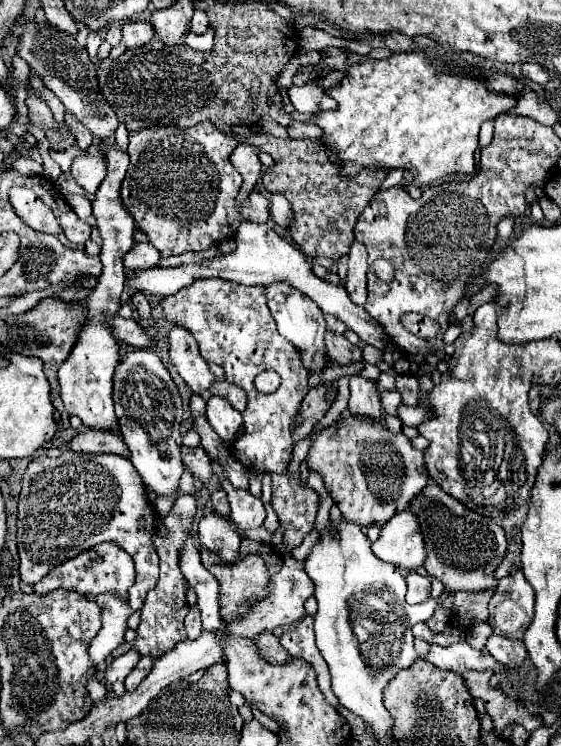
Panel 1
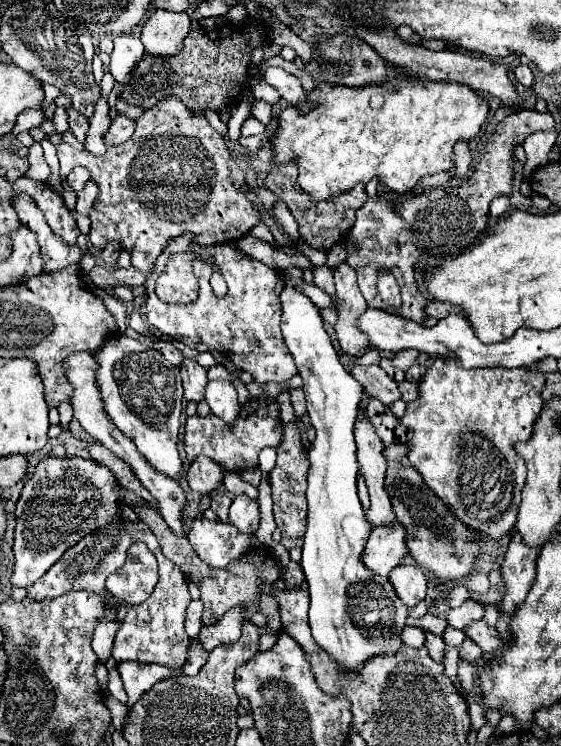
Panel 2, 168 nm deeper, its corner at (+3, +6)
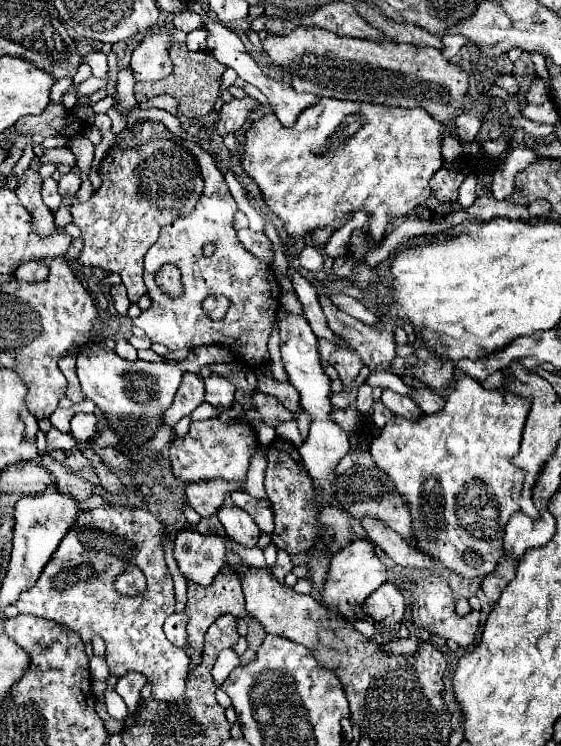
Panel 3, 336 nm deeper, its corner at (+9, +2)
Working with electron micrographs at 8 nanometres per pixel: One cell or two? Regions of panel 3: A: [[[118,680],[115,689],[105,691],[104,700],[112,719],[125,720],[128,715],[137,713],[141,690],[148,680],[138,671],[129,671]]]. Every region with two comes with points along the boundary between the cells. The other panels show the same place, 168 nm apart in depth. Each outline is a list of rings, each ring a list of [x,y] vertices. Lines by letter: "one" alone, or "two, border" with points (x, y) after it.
A: two, border (115, 689), (124, 702), (128, 714)

